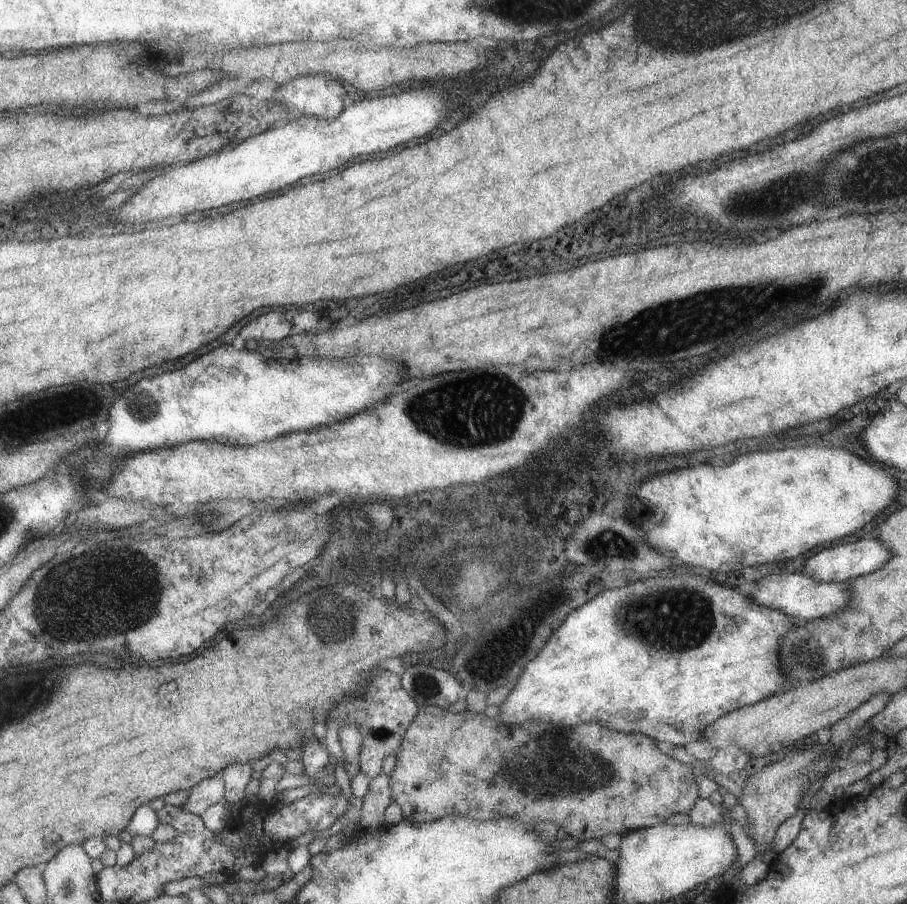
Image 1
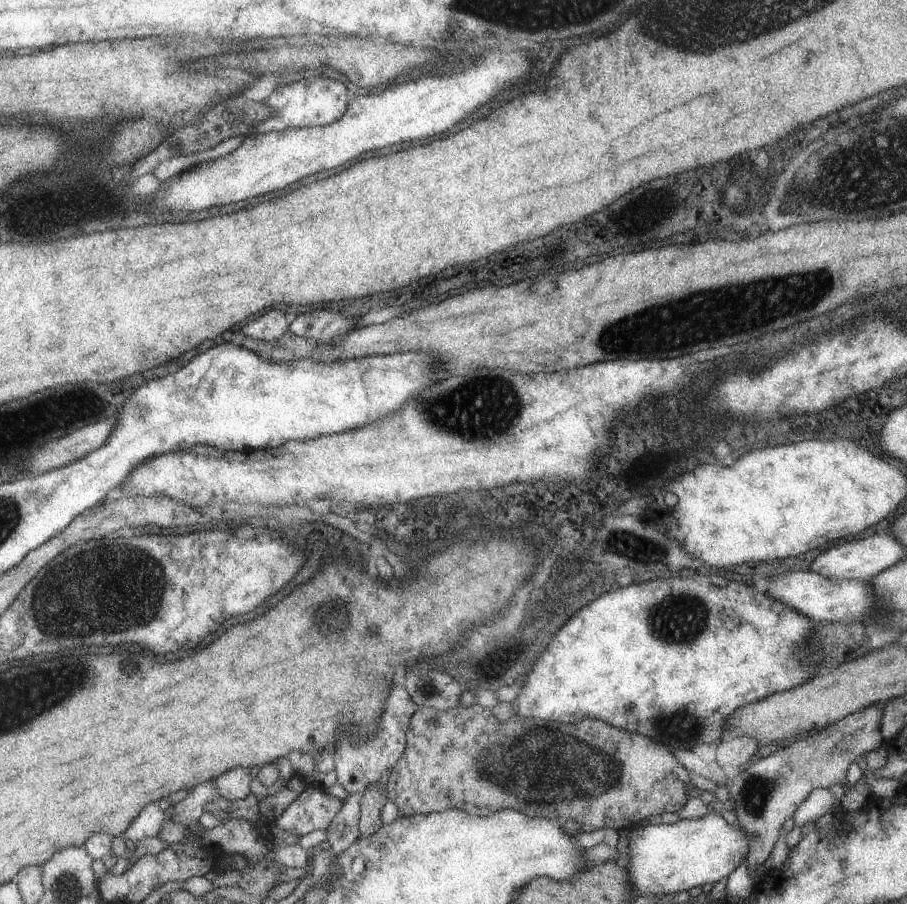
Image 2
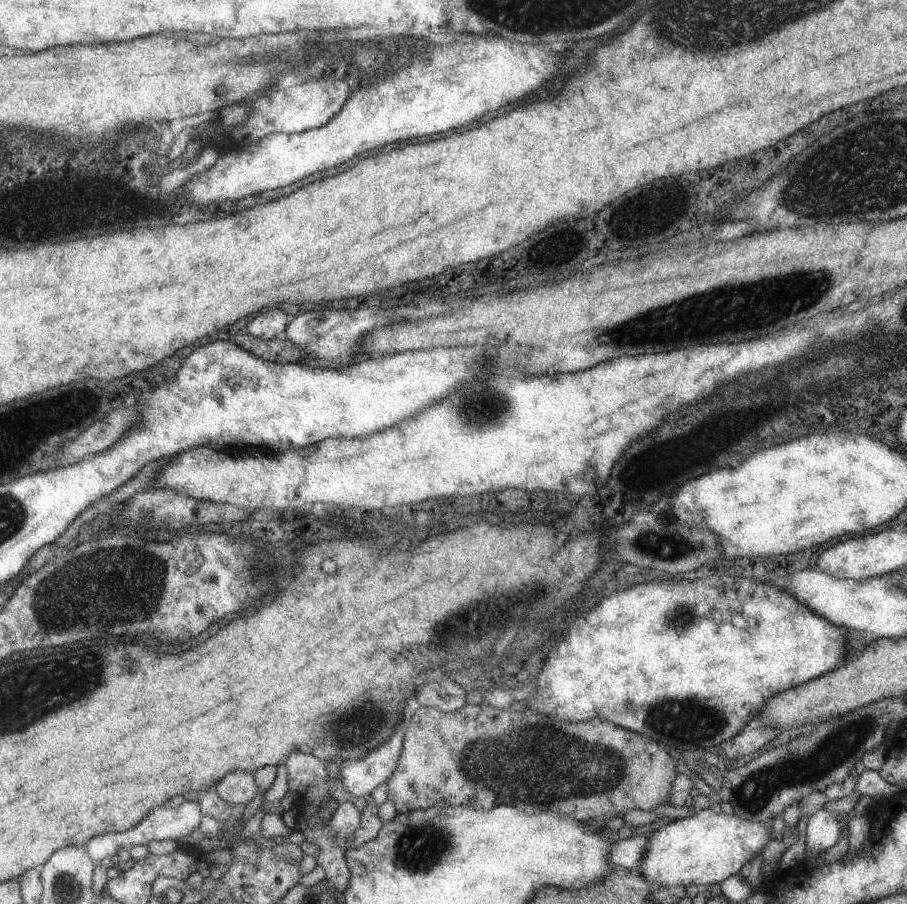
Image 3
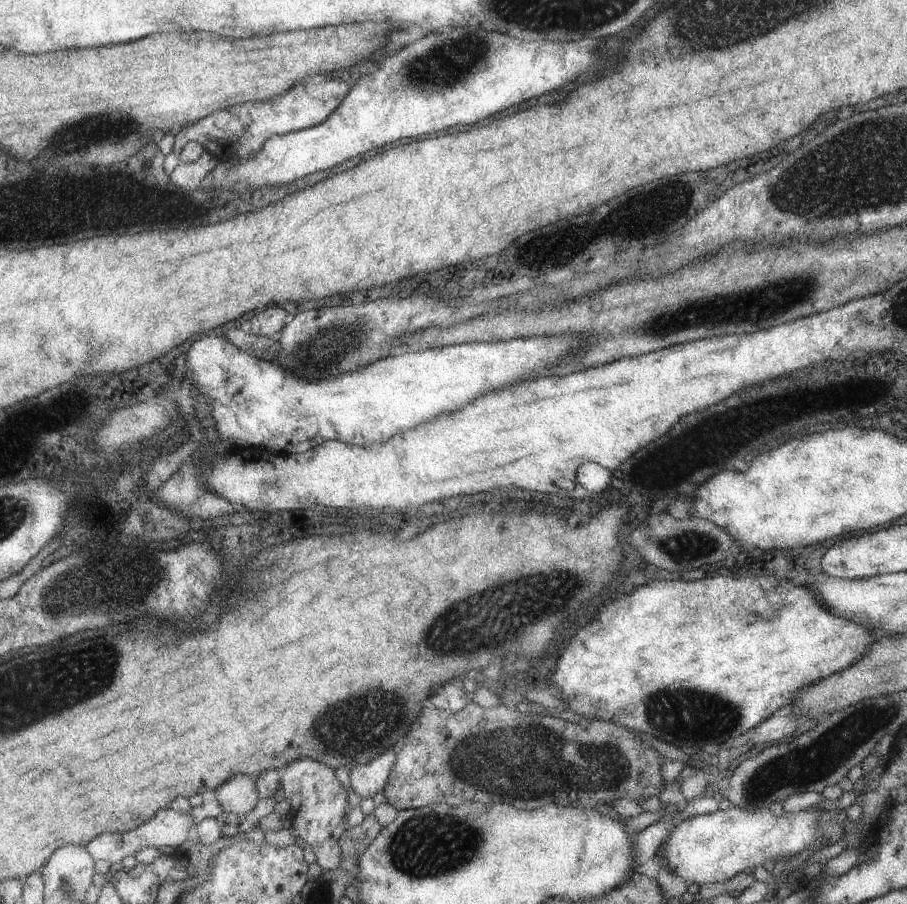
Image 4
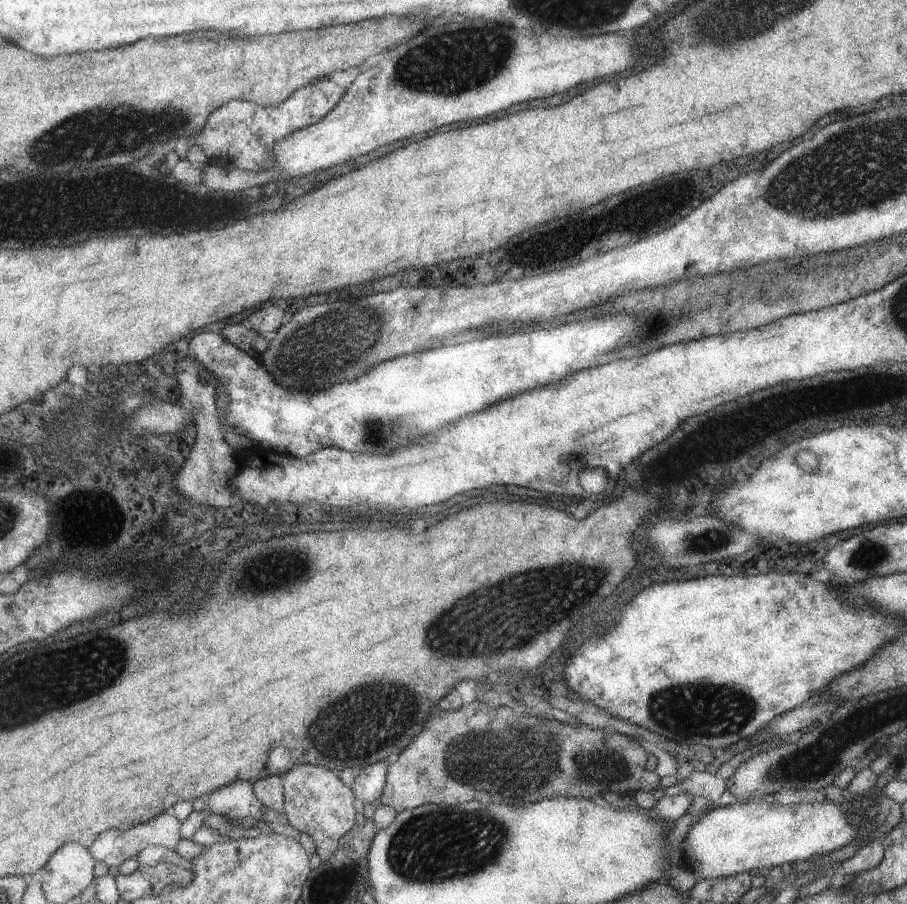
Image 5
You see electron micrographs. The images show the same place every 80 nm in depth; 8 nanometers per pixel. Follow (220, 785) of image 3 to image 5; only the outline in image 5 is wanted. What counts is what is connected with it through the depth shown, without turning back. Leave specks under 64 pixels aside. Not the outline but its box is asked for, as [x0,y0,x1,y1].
[204,780,264,821]

